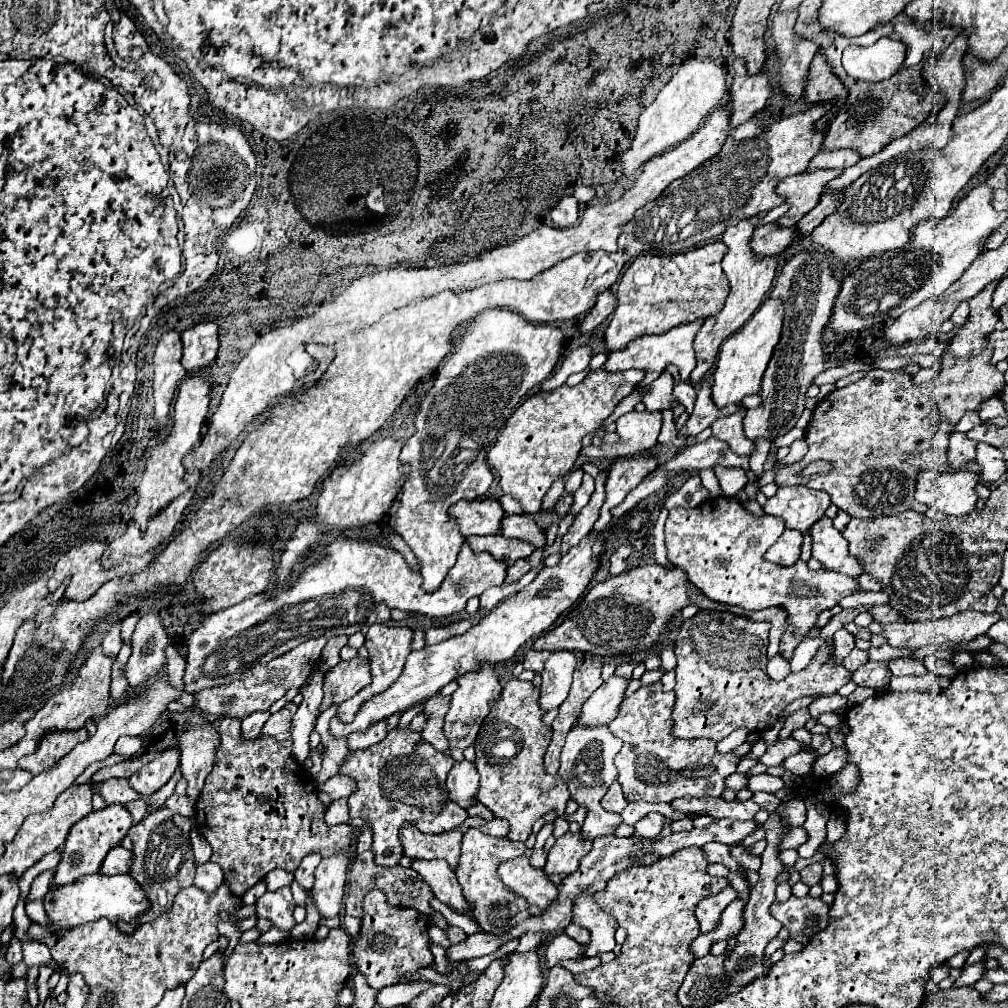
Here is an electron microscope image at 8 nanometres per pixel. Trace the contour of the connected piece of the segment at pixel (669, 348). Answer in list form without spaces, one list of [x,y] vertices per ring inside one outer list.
[[[696,321],[696,323],[676,327],[676,329],[668,331],[668,333],[664,333],[664,335],[644,335],[644,337],[632,341],[626,349],[608,353],[604,369],[610,371],[610,373],[626,371],[626,369],[642,369],[642,371],[646,371],[646,377],[642,379],[642,385],[650,385],[668,365],[676,365],[678,371],[680,371],[680,379],[686,381],[688,375],[692,373],[692,367],[696,365],[692,341],[694,341],[696,331],[700,329],[700,325],[702,325],[702,321]]]

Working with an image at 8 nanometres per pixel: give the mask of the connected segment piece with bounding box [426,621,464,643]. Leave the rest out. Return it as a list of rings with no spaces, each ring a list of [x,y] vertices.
[[[456,621],[456,623],[450,623],[446,627],[428,629],[426,631],[426,643],[440,643],[440,641],[446,641],[448,637],[458,635],[458,623],[464,623],[464,621]]]

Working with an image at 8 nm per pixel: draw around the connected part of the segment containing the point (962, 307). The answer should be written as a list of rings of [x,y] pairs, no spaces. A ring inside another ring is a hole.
[[[964,301],[964,303],[960,303],[958,309],[952,313],[950,321],[952,321],[956,327],[964,327],[964,323],[968,321],[968,313],[970,313],[970,309],[968,309],[968,303]]]

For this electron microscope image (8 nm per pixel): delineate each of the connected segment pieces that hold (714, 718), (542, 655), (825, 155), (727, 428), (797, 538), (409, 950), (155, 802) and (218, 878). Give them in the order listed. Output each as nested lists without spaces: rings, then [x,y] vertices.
[[[698,611],[692,619],[686,619],[680,627],[678,639],[674,643],[674,653],[678,659],[676,665],[676,703],[672,709],[672,735],[684,737],[684,739],[696,739],[706,737],[720,741],[728,737],[736,729],[748,729],[752,733],[762,733],[770,729],[774,723],[782,719],[782,711],[800,697],[826,697],[838,693],[842,685],[846,685],[852,679],[852,673],[842,665],[836,663],[834,655],[834,641],[828,639],[820,645],[816,655],[812,657],[810,665],[798,673],[790,673],[782,681],[774,681],[766,675],[766,663],[768,663],[768,621],[750,621],[742,615],[732,615],[728,611]]]
[[[528,651],[524,657],[524,669],[532,669],[536,673],[544,671],[544,663],[546,659],[552,655],[552,651]]]
[[[852,149],[820,152],[812,159],[807,172],[813,172],[819,168],[845,169],[856,164],[860,159],[860,155]]]
[[[744,407],[740,409],[740,413],[734,413],[734,415],[728,415],[728,417],[720,417],[712,423],[712,433],[716,439],[720,441],[726,441],[730,445],[730,449],[736,453],[736,455],[742,455],[742,457],[750,457],[756,449],[754,441],[750,441],[744,433],[744,427],[742,427],[742,419],[744,419]]]
[[[786,529],[780,535],[780,539],[764,553],[764,559],[784,567],[792,565],[800,559],[800,545],[802,545],[802,533],[794,529]]]
[[[380,889],[368,891],[364,897],[364,915],[358,939],[352,945],[352,959],[356,969],[366,977],[368,985],[374,989],[394,985],[400,975],[406,971],[416,971],[428,967],[434,961],[430,953],[428,937],[428,917],[414,907],[392,907],[386,899],[386,893]]]
[[[176,771],[176,773],[172,775],[172,779],[170,779],[162,789],[158,789],[158,791],[148,799],[148,813],[164,805],[164,801],[174,793],[174,787],[176,787],[176,783],[178,783],[178,779],[180,779],[180,777],[182,777],[182,773],[180,773],[180,771]]]
[[[204,863],[196,869],[196,879],[194,879],[194,885],[198,889],[202,889],[204,893],[214,893],[224,881],[224,873],[220,869],[220,865],[216,863]]]

